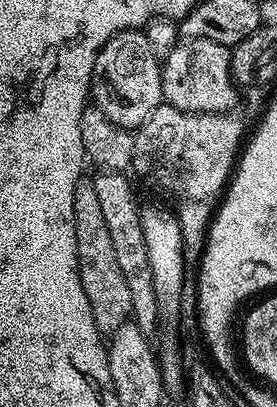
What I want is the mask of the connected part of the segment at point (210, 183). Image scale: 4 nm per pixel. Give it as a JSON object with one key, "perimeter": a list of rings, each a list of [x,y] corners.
{"perimeter":[[[165,103],[134,133],[133,172],[138,172],[154,189],[163,189],[187,202],[209,202],[227,188],[243,144],[242,121],[233,112],[187,113]]]}

